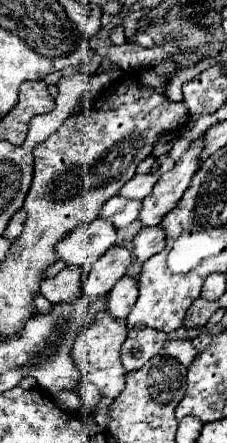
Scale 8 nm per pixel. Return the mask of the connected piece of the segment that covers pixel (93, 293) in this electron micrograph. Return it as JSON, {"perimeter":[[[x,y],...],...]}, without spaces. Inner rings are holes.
{"perimeter":[[[111,247],[87,273],[83,295],[95,303],[99,297],[107,297],[113,285],[127,273],[131,265],[131,251],[127,247]]]}

